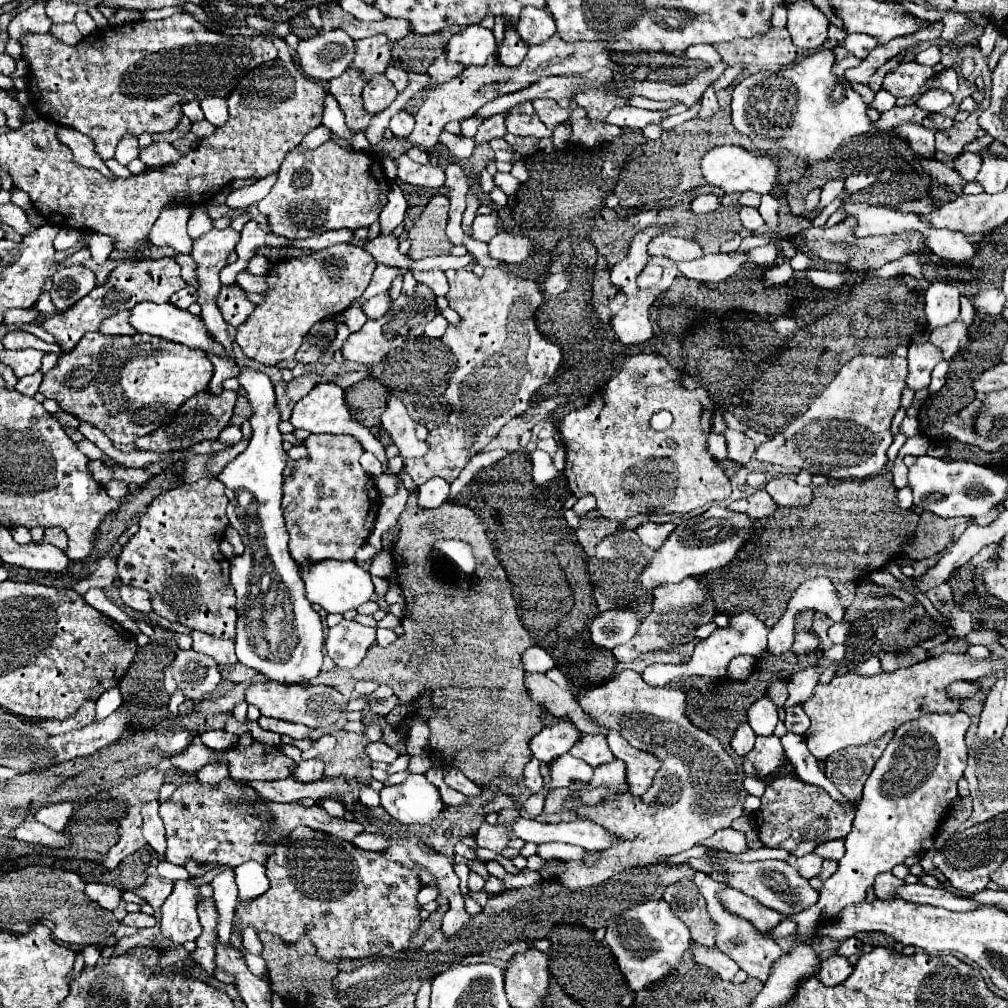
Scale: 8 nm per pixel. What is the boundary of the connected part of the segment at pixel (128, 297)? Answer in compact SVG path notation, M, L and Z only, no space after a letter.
M141 258L141 260L135 260L135 262L125 260L117 268L111 270L111 274L107 276L105 284L95 286L75 306L71 306L69 310L47 318L41 326L49 334L55 336L55 340L59 342L63 352L69 352L83 338L83 334L95 332L99 328L99 324L107 316L111 316L111 314L115 314L119 310L131 310L131 306L135 306L137 302L145 302L145 300L155 302L155 304L169 302L171 294L175 294L183 286L185 286L185 280L181 278L181 266L175 262L175 258L159 258L159 260Z

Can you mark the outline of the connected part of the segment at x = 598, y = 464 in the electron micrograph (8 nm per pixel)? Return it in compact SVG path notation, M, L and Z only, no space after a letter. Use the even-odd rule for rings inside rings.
M639 354L639 372L619 372L591 394L591 402L565 414L561 436L567 448L567 466L563 472L569 490L577 498L591 494L597 500L597 510L607 520L625 520L639 514L687 514L729 498L731 482L707 452L713 410L715 402L693 378L673 370L659 354ZM659 410L673 414L673 424L663 432L655 432L649 424L651 416Z

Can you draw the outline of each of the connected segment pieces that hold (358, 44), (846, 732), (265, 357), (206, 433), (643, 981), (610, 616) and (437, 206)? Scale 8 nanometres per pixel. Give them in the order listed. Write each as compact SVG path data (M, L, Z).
M371 36L371 38L363 38L363 40L355 40L355 58L351 62L351 66L339 76L329 80L329 92L337 98L339 108L345 114L345 122L347 128L351 132L359 132L365 130L367 124L371 122L371 114L363 112L363 102L361 102L361 90L365 88L365 84L369 82L371 76L381 74L387 68L387 60L391 58L391 46L393 42L387 36Z
M941 654L897 672L881 672L877 676L837 674L827 686L815 686L813 696L803 704L811 720L809 748L817 760L847 746L861 746L881 738L889 730L911 722L927 712L955 712L957 702L947 698L947 686L955 680L979 680L981 676L997 676L1007 670L1005 660L975 660L967 654Z
M337 244L301 258L277 262L267 272L269 290L263 294L263 304L257 304L249 320L237 328L235 342L247 358L265 366L291 358L315 322L335 318L365 292L375 266L363 248L353 244Z
M225 390L221 396L211 396L209 392L201 392L201 394L193 396L191 400L187 400L167 426L159 428L147 436L137 438L135 448L163 454L163 452L173 452L173 450L185 450L197 442L203 442L203 440L217 440L219 432L231 420L235 402L237 402L237 392L233 392L233 390Z
M653 900L633 906L625 914L615 918L615 922L609 922L605 940L613 956L617 958L617 964L625 974L629 986L637 992L677 968L679 960L683 958L689 946L689 930L671 912L665 900L657 900L657 902Z
M609 610L601 612L591 624L591 638L601 648L613 648L617 644L629 642L641 620L633 610Z
M437 194L429 200L423 214L415 222L415 228L411 228L407 236L411 242L411 248L407 252L411 260L447 254L447 248L451 248L451 242L445 234L447 212L449 212L449 198Z

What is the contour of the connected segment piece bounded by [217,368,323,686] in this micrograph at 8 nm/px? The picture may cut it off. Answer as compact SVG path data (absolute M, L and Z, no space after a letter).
M243 368L237 378L253 406L253 416L249 420L253 436L245 452L229 462L217 476L225 484L225 496L229 498L229 526L239 532L245 544L245 552L231 560L231 584L235 588L239 614L237 630L245 636L235 640L237 660L277 684L305 686L321 672L323 624L321 616L305 598L299 564L291 558L287 548L289 534L281 512L281 486L287 454L281 446L281 432L277 430L279 410L275 406L275 392L269 376Z

